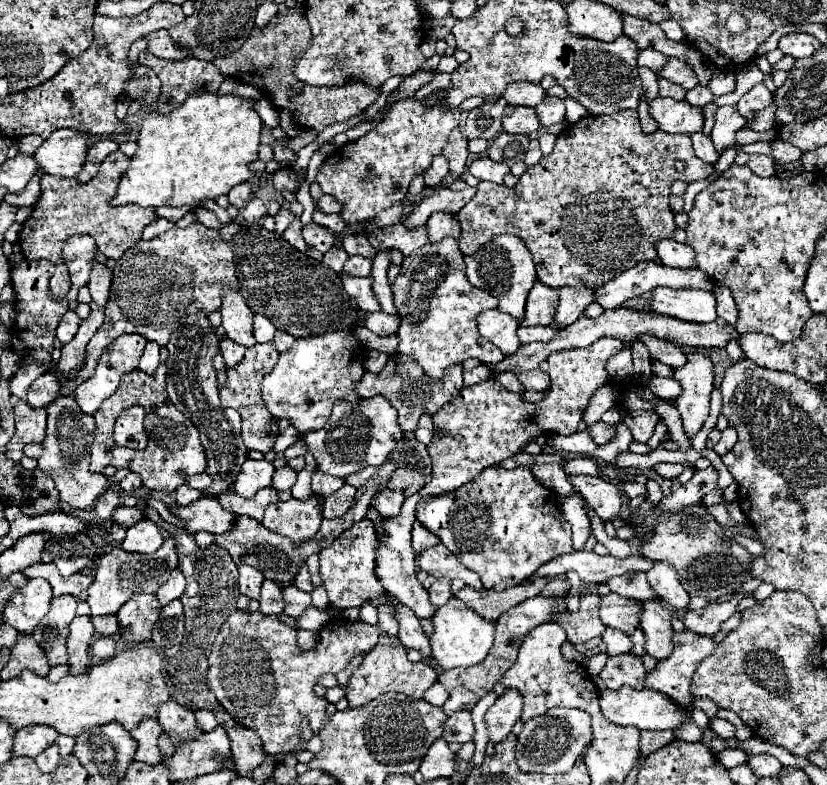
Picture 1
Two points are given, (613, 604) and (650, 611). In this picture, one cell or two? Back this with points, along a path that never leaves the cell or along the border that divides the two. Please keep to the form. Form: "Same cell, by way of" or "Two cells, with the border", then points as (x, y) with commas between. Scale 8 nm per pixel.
Two cells, with the border (638, 601), (638, 603), (640, 604), (639, 622), (641, 628), (643, 629), (643, 632), (645, 633), (644, 647), (646, 653)

